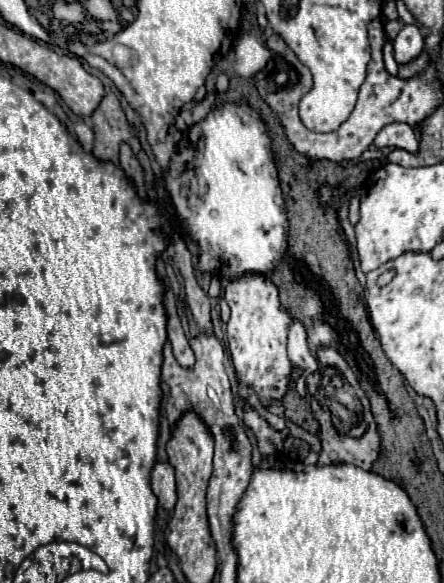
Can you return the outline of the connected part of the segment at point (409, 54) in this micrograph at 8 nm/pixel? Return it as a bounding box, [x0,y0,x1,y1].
[394,25,424,65]

